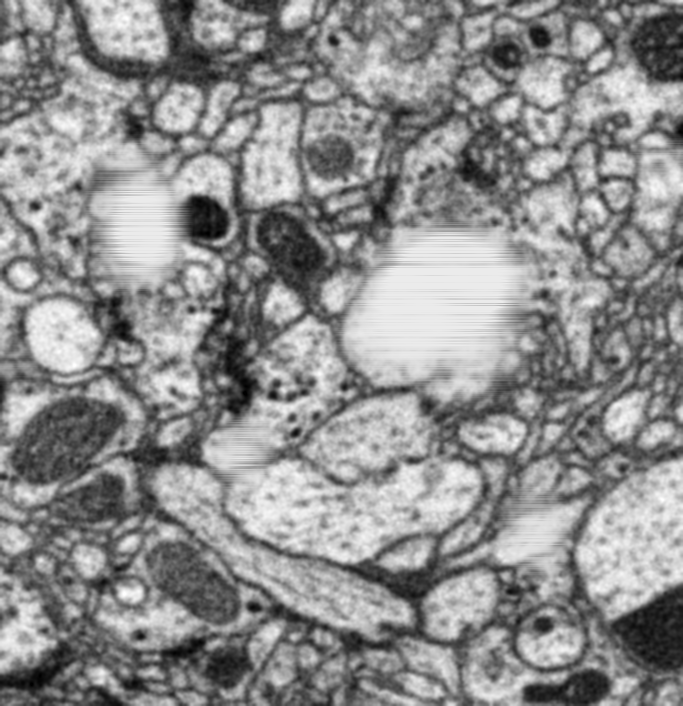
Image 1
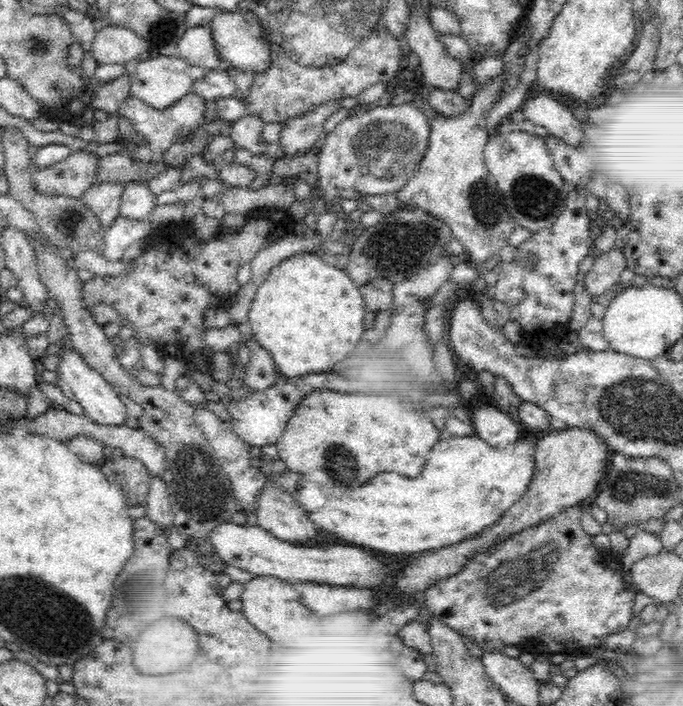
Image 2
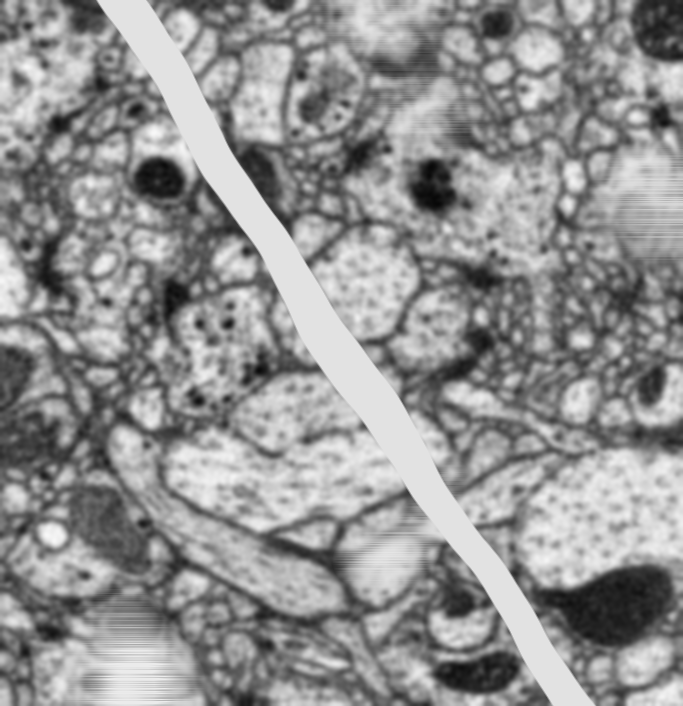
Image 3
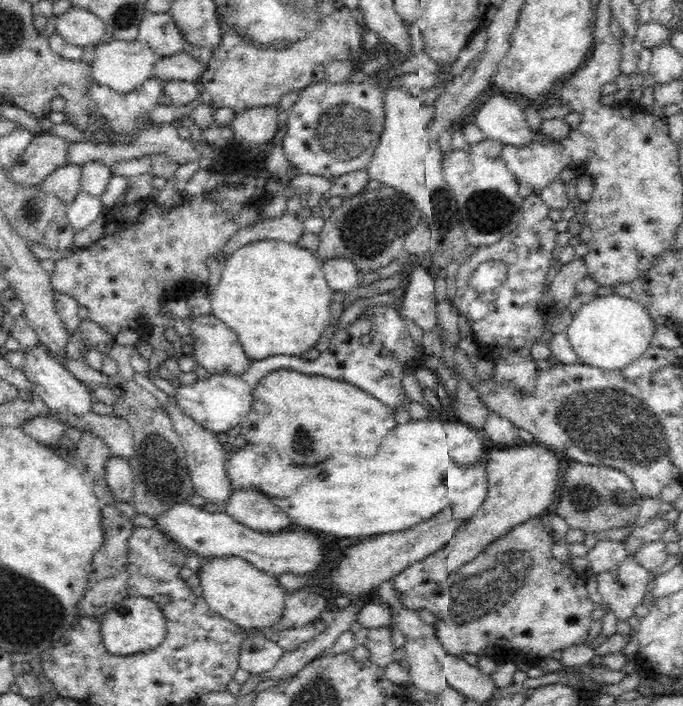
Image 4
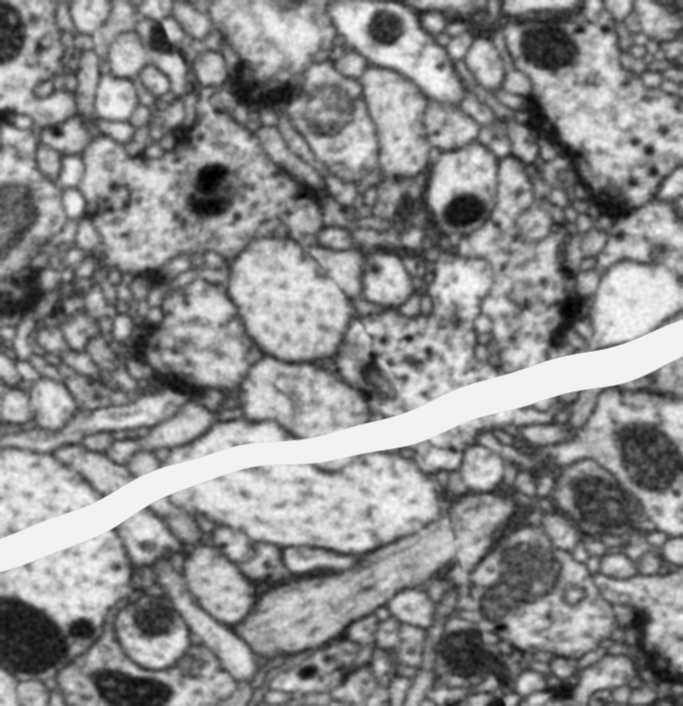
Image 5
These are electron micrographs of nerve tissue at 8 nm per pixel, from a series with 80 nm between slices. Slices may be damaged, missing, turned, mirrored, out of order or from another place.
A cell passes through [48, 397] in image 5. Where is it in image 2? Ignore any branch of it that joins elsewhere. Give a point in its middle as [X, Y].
[76, 380]

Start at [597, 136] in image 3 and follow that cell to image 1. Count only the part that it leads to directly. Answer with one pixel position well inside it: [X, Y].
[614, 162]

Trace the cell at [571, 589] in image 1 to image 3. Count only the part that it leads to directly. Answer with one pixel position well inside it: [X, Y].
[466, 692]

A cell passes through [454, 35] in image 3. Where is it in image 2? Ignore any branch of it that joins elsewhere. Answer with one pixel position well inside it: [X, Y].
[213, 85]

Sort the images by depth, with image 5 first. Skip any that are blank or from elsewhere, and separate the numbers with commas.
5, 3, 1, 4, 2

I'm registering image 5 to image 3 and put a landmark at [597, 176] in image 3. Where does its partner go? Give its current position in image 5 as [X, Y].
[50, 177]

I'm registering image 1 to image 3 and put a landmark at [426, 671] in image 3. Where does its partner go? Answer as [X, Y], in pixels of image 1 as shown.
[515, 693]

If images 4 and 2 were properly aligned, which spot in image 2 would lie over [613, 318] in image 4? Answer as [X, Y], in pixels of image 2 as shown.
[652, 307]

